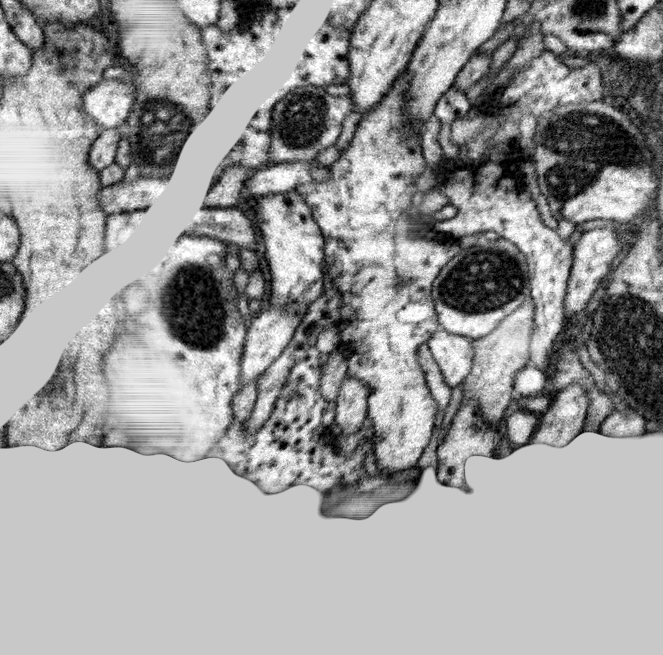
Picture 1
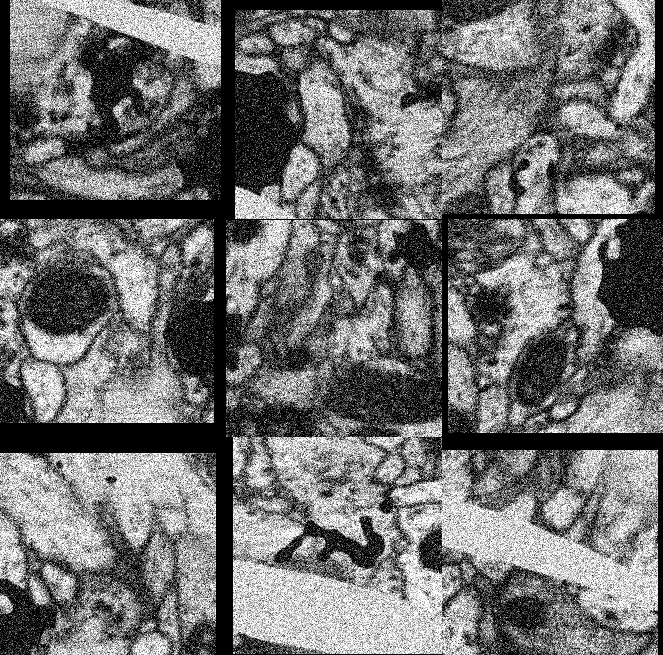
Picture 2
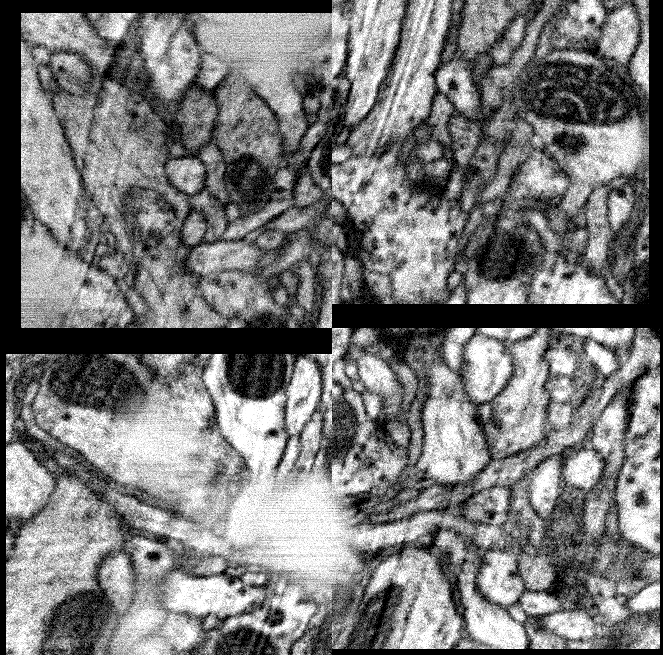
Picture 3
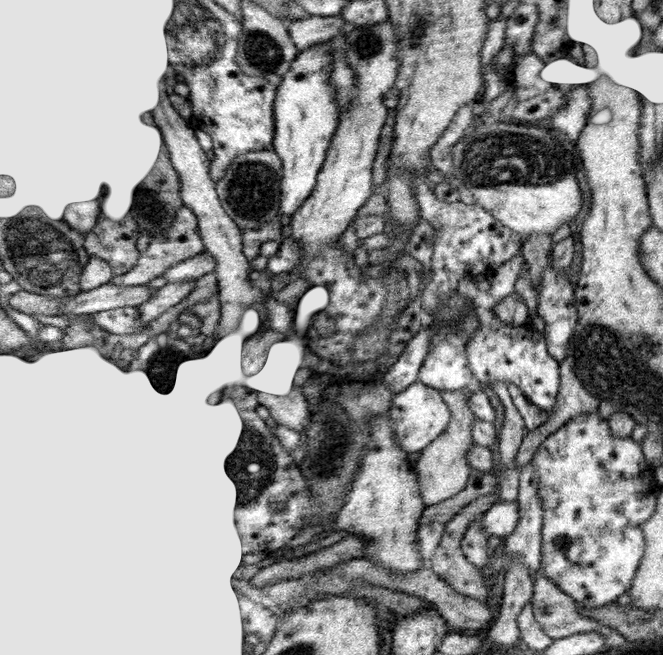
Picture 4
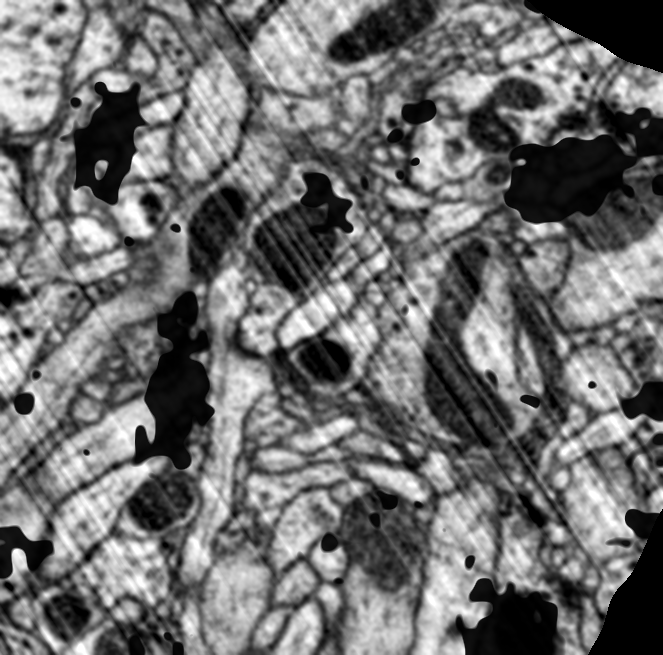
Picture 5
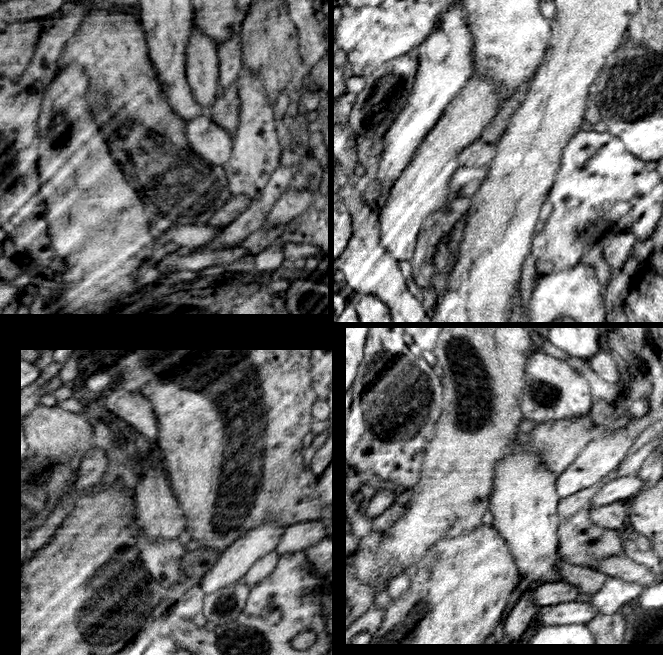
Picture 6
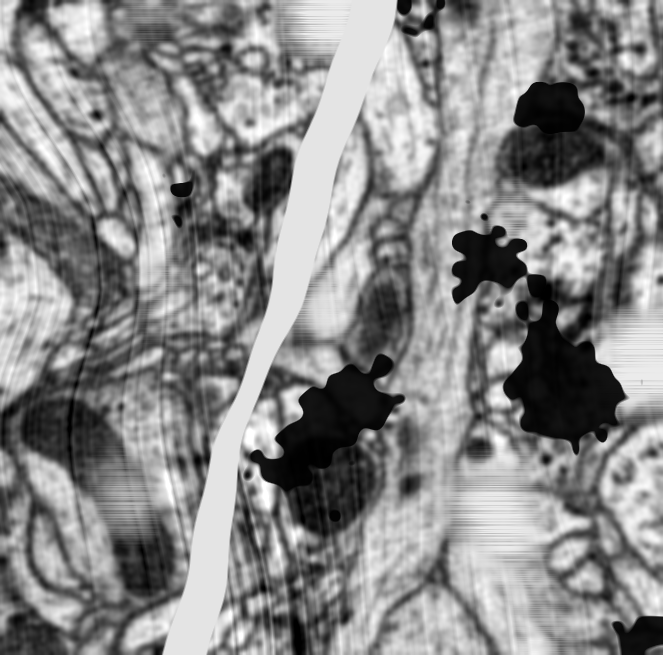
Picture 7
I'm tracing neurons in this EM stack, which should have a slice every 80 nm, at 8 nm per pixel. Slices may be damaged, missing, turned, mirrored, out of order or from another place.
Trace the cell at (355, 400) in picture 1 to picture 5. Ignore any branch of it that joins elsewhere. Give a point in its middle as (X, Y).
(237, 378)

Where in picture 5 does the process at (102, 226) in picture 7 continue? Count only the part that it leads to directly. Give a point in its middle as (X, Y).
(329, 557)

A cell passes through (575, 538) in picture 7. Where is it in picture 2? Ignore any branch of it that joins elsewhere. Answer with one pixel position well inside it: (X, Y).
(563, 508)

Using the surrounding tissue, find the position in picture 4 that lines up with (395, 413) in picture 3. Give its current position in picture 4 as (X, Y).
(318, 455)

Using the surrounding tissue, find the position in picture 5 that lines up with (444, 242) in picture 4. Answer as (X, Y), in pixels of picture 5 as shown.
(20, 347)

